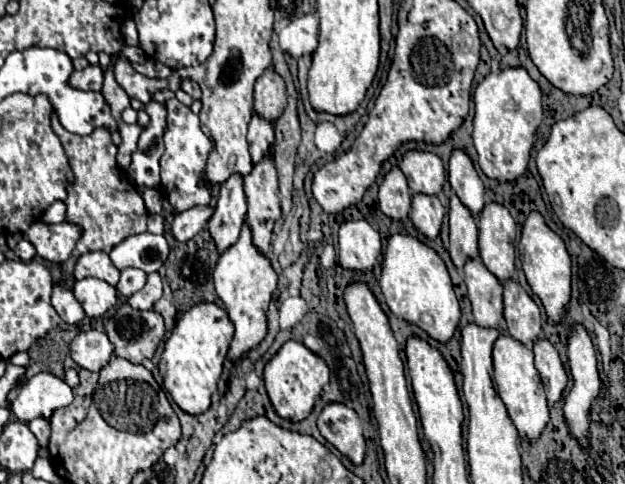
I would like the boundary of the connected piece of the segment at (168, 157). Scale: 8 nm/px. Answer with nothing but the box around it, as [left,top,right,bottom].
[160,98,212,212]

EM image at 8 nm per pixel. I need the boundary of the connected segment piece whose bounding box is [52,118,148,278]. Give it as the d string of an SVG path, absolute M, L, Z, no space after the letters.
M58 118L52 120L54 132L60 136L60 142L66 150L72 178L68 180L68 198L66 204L66 220L72 224L78 224L82 228L82 236L78 238L78 244L72 252L72 256L60 264L62 272L66 276L74 276L74 264L78 256L94 250L110 252L114 244L120 244L126 236L142 234L146 232L146 218L148 210L144 206L140 190L122 174L122 170L116 164L116 146L110 140L110 132L104 128L94 130L90 136L74 136L66 132Z

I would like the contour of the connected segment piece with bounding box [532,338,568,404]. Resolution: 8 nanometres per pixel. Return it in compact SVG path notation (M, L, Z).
M546 338L538 340L532 350L534 350L534 356L536 356L534 362L536 362L536 368L540 372L548 402L556 404L562 398L562 392L568 384L568 376L566 376L562 362L560 362L560 356Z

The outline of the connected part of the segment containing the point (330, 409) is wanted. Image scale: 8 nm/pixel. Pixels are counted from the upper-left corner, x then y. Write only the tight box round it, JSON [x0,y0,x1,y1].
[318,404,366,466]

